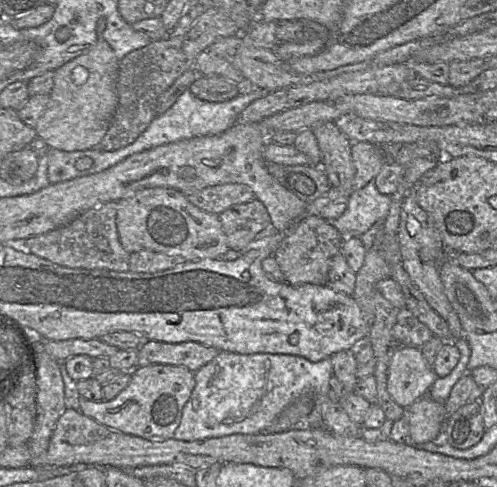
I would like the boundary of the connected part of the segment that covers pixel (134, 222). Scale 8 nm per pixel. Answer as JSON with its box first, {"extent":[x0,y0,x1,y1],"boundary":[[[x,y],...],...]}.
{"extent":[116,188,229,262],"boundary":[[[147,188],[117,201],[116,228],[123,249],[129,254],[148,250],[181,256],[186,262],[221,260],[229,247],[219,215],[200,210],[182,193],[171,188]]]}

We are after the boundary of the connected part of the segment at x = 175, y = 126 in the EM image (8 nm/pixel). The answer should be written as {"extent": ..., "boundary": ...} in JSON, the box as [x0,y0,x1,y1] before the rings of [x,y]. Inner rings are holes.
{"extent":[80,88,268,177],"boundary":[[[255,88],[255,90],[250,93],[239,94],[240,95],[226,102],[206,102],[195,97],[189,89],[184,91],[176,102],[166,112],[156,116],[147,129],[131,144],[110,152],[84,150],[84,155],[80,157],[88,157],[88,159],[91,159],[92,166],[88,170],[84,170],[84,172],[81,173],[81,177],[90,173],[98,173],[106,170],[133,154],[158,146],[199,136],[220,134],[235,124],[237,116],[248,107],[250,103],[266,96],[268,92],[260,88]]]}

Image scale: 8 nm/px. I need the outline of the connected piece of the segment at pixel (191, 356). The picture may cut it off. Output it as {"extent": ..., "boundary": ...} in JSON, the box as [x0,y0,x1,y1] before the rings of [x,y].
{"extent":[138,339,219,373],"boundary":[[[143,339],[138,349],[138,367],[152,364],[184,366],[193,373],[212,361],[219,350],[199,342],[165,343]]]}

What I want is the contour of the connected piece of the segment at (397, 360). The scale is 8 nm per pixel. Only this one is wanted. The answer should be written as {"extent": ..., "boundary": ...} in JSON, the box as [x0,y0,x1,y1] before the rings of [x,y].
{"extent":[387,347,437,408],"boundary":[[[397,347],[392,351],[388,366],[387,391],[399,406],[408,408],[413,402],[427,395],[437,378],[420,348]]]}

